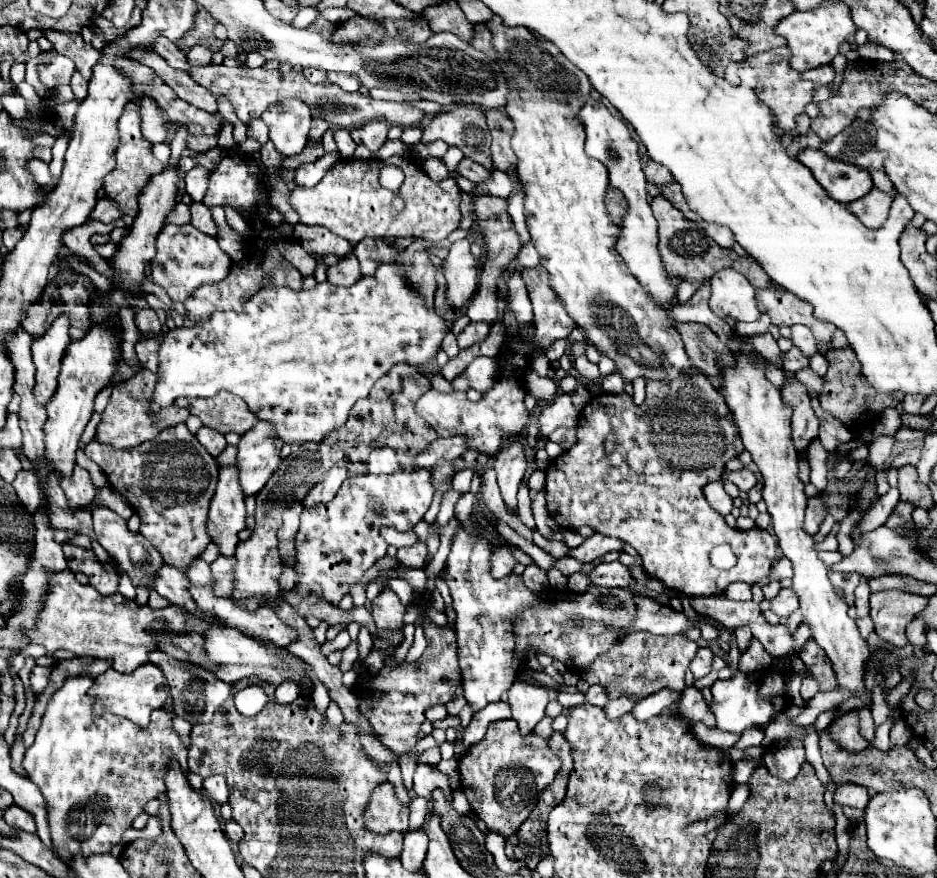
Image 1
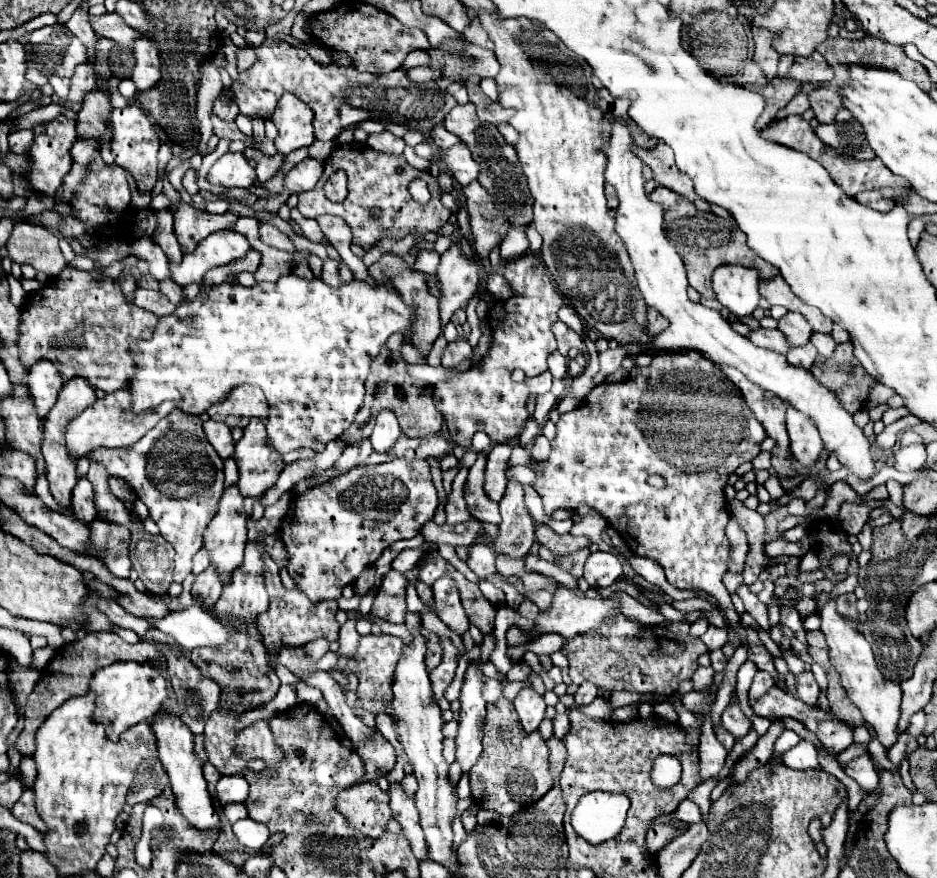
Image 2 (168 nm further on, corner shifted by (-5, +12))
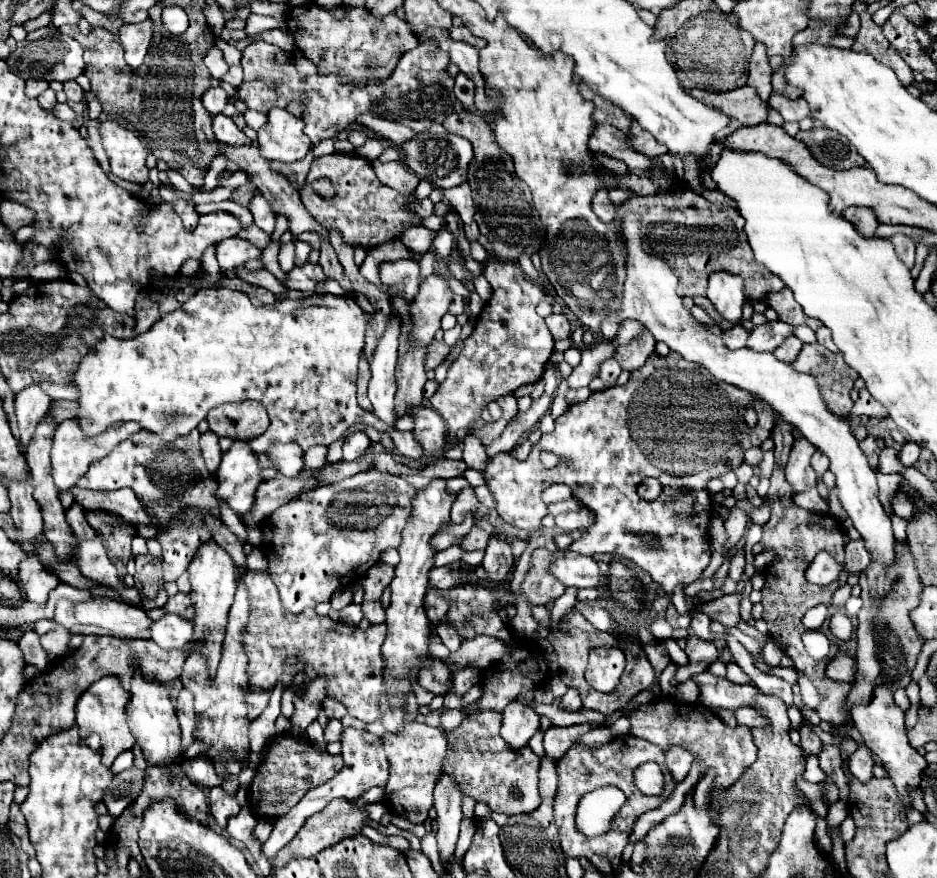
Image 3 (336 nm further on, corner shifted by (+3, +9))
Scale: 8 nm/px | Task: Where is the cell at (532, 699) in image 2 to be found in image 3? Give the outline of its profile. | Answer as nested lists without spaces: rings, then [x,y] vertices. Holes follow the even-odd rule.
[[[510,702],[502,710],[502,716],[504,718],[502,718],[500,736],[514,750],[528,746],[530,738],[540,728],[540,716],[530,706],[524,706],[524,704],[518,704],[518,702]]]

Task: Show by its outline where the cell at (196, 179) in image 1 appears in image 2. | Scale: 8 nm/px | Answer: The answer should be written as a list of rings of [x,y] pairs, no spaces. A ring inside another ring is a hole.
[[[202,61],[200,67],[200,83],[198,83],[198,101],[196,101],[196,119],[200,125],[200,143],[198,153],[204,157],[208,153],[208,139],[214,135],[210,113],[212,113],[212,101],[222,91],[222,79],[214,65],[214,61]]]

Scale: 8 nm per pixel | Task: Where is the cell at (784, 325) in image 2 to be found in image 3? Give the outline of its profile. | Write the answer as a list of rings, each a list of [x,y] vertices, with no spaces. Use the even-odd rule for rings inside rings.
[[[766,322],[762,326],[754,326],[750,330],[750,338],[746,340],[746,346],[750,346],[750,350],[774,350],[776,346],[780,346],[788,336],[792,334],[792,326],[786,322]]]

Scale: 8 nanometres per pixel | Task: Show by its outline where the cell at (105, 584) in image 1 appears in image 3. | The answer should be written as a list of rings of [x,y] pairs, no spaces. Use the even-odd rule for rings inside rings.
[[[88,510],[86,514],[88,524],[96,530],[96,534],[102,538],[108,558],[114,562],[114,566],[120,570],[120,576],[126,574],[126,562],[130,560],[130,542],[138,534],[136,524],[126,522],[118,514],[102,512],[102,510]]]

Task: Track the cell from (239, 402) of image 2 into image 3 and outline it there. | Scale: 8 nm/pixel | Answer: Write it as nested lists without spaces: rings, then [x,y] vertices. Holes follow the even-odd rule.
[[[246,400],[240,404],[222,404],[208,412],[210,430],[232,440],[252,440],[266,432],[270,420],[260,402]]]

